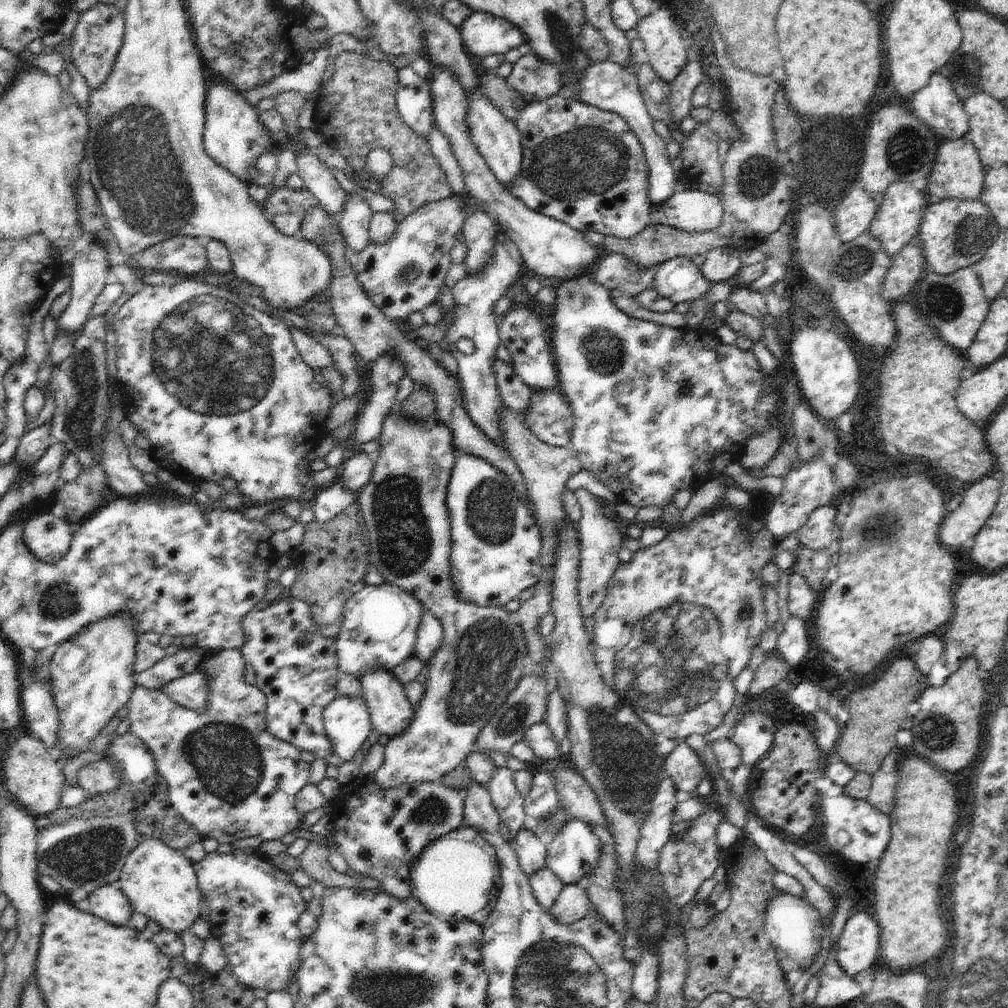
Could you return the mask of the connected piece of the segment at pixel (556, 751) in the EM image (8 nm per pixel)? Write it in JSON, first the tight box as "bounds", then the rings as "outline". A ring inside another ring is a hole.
{"bounds":[523,722,567,762],"outline":[[[539,722],[539,724],[533,724],[525,730],[523,734],[523,742],[531,748],[531,752],[541,758],[543,762],[551,760],[551,758],[561,758],[563,762],[567,760],[565,756],[565,750],[559,748],[559,744],[555,742],[555,736],[551,734],[549,730],[549,724],[547,722]]]}

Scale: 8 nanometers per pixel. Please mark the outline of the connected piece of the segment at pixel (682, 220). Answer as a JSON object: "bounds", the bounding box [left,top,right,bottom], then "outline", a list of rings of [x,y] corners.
{"bounds":[649,190,723,234],"outline":[[[697,190],[675,192],[659,208],[651,208],[649,224],[671,226],[687,234],[703,234],[717,230],[723,220],[723,202],[717,194],[707,194]]]}

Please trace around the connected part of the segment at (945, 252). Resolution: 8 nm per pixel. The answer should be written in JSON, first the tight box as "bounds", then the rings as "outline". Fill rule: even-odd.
{"bounds":[917,200,999,276],"outline":[[[939,200],[937,204],[925,206],[917,240],[923,248],[925,272],[937,272],[941,276],[949,276],[957,270],[969,268],[977,264],[987,248],[993,244],[999,234],[999,226],[995,224],[989,208],[981,200]]]}

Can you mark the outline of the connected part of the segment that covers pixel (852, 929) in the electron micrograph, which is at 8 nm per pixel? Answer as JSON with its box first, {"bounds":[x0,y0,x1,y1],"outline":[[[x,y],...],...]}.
{"bounds":[835,912,879,978],"outline":[[[855,912],[843,926],[843,932],[837,940],[837,952],[835,952],[837,964],[841,970],[853,978],[861,970],[873,970],[879,964],[879,924],[875,918],[867,916],[865,912]]]}

